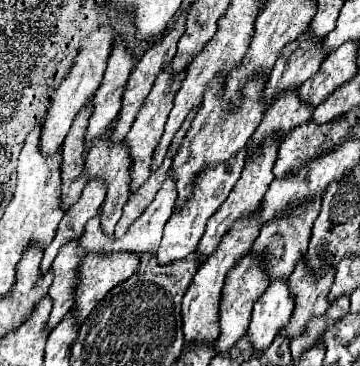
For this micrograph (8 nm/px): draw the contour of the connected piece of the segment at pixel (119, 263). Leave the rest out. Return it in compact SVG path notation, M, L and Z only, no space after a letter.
M92 253L88 255L78 271L76 285L76 319L82 323L96 303L106 297L116 285L124 283L136 273L140 257L134 253Z

